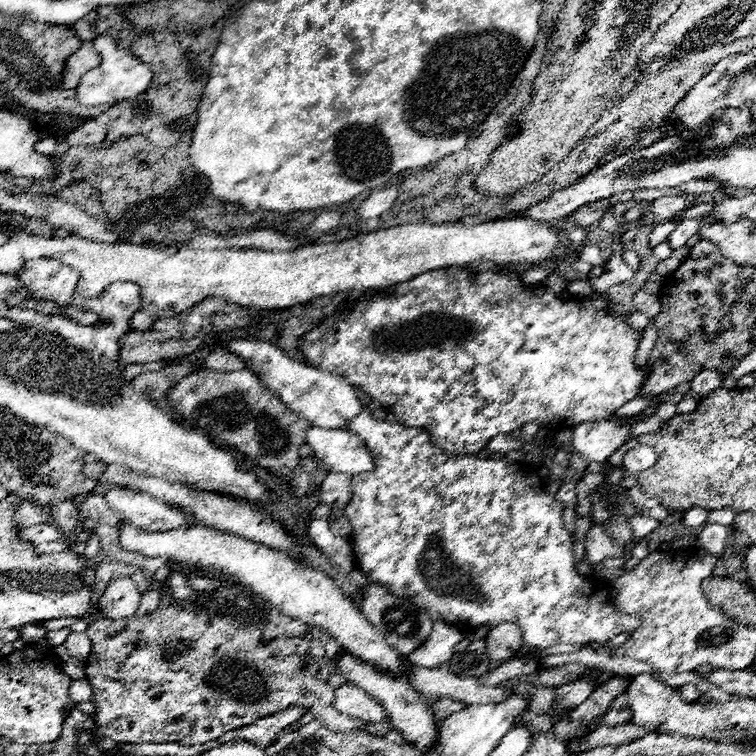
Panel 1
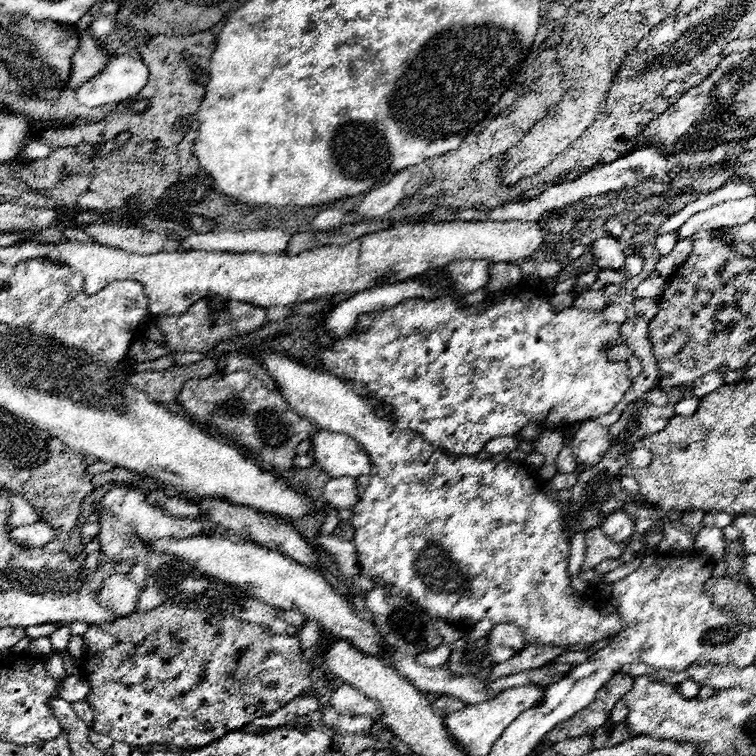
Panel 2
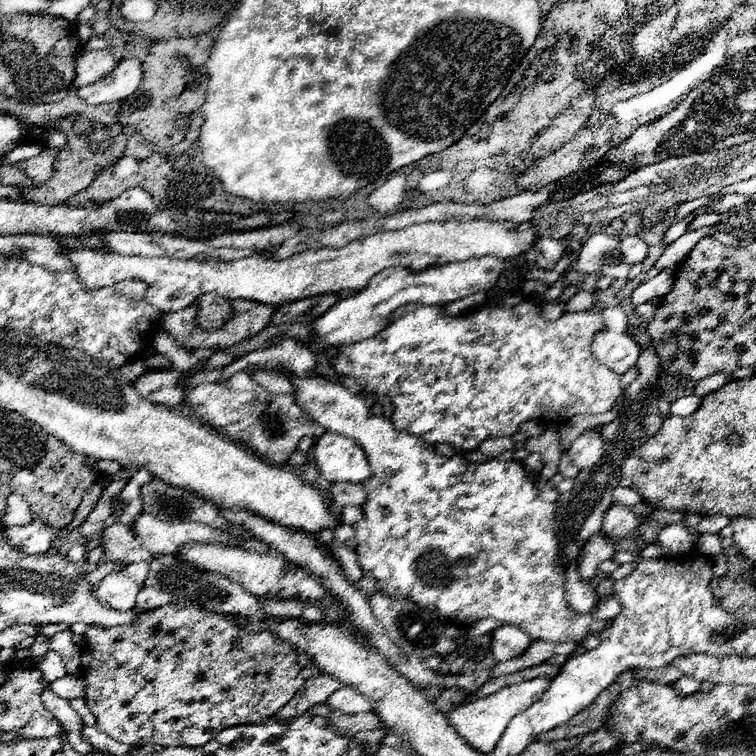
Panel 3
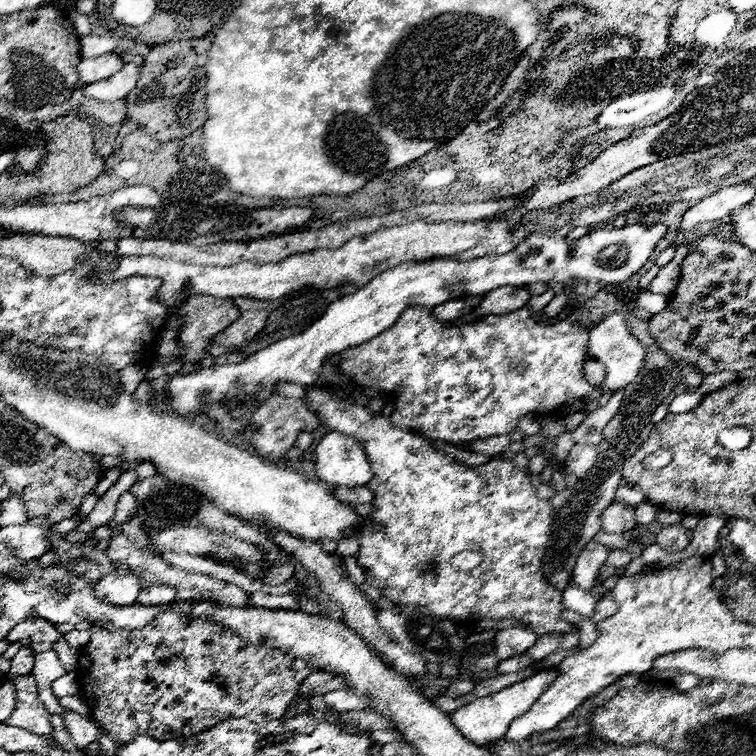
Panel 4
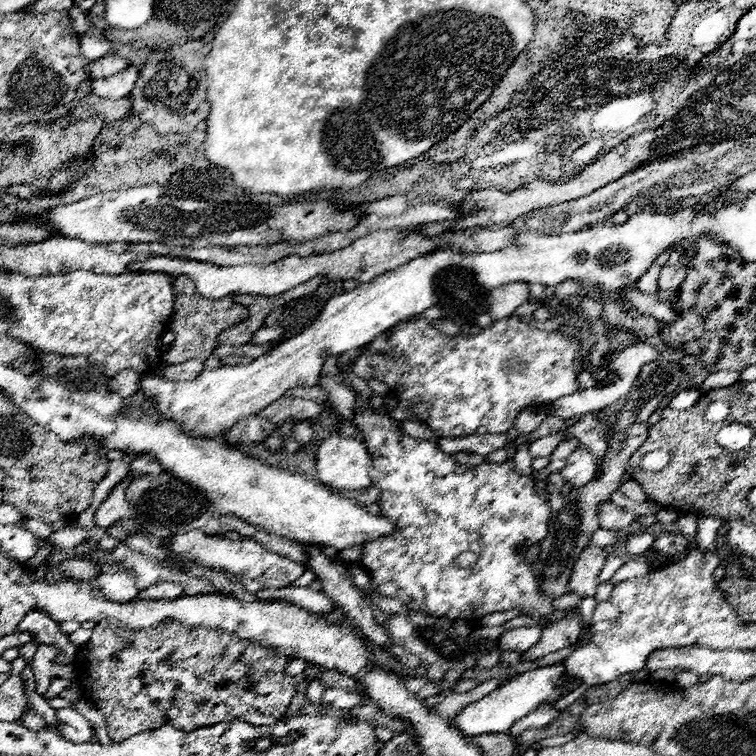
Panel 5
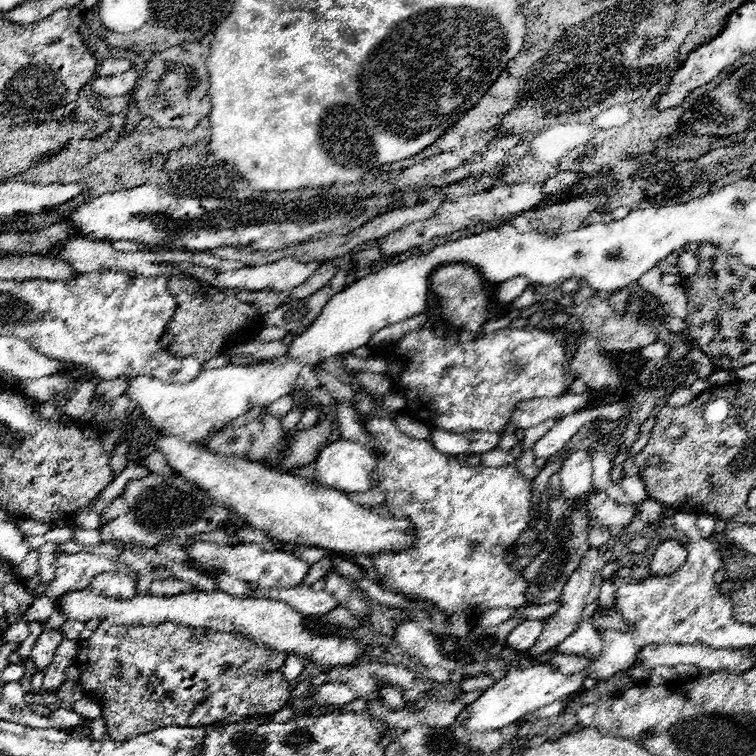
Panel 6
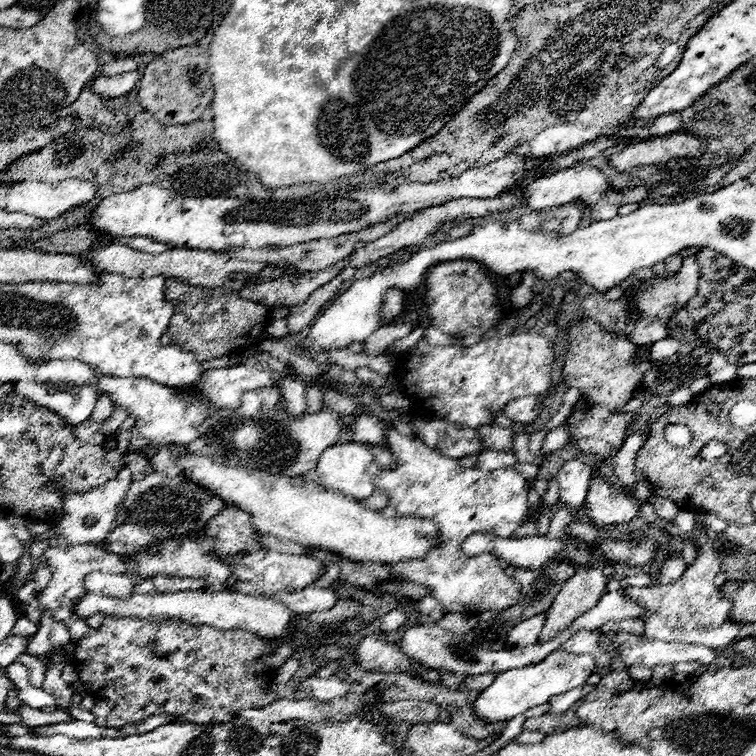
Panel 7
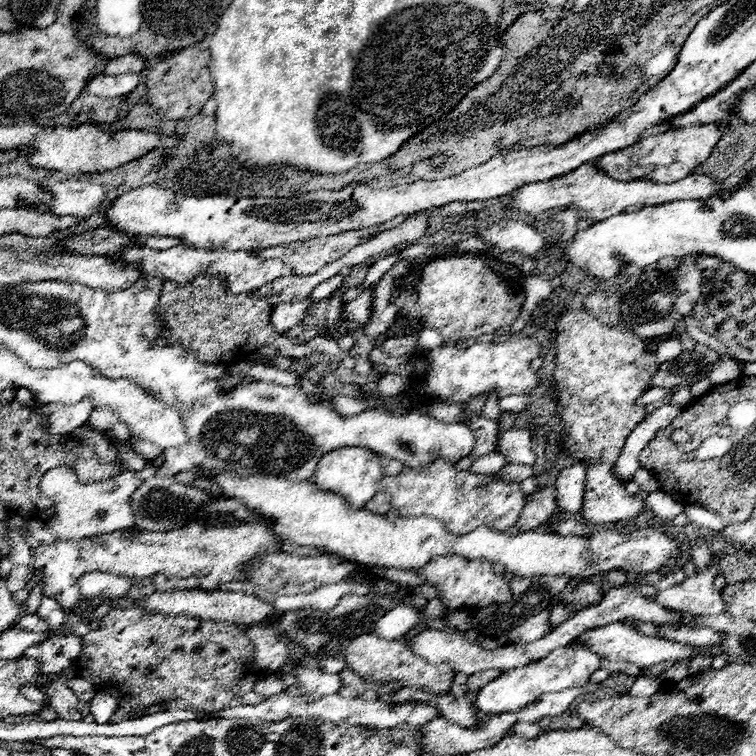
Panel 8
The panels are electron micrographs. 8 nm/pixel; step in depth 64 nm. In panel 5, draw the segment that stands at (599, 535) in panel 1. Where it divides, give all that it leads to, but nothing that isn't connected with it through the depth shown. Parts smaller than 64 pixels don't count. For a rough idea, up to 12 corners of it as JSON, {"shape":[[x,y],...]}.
{"shape":[[588,544],[574,566],[568,592],[594,596],[608,552]]}

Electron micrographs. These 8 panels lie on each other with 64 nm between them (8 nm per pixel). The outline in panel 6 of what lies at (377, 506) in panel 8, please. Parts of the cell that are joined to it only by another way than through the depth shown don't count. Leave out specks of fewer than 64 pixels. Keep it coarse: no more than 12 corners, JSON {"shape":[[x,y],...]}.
{"shape":[[372,486],[364,494],[350,494],[360,506],[384,504],[384,492]]}

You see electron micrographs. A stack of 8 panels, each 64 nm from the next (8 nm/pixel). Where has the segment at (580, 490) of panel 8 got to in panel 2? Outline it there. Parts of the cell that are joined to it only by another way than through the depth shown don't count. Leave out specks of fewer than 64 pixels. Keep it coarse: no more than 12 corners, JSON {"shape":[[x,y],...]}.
{"shape":[[584,422],[570,448],[576,462],[594,466],[614,438],[608,426]]}

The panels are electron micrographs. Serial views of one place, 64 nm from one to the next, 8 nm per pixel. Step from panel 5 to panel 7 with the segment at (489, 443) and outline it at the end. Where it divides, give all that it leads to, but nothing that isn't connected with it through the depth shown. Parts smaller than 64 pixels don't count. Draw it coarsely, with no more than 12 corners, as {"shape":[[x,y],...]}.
{"shape":[[412,418],[428,448],[448,458],[480,454],[480,434],[442,420]]}

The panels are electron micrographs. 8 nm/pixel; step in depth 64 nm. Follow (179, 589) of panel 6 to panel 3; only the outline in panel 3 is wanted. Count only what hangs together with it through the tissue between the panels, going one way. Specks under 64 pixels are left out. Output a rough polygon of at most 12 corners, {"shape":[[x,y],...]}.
{"shape":[[154,586],[142,588],[136,608],[154,610],[170,602],[168,592]]}

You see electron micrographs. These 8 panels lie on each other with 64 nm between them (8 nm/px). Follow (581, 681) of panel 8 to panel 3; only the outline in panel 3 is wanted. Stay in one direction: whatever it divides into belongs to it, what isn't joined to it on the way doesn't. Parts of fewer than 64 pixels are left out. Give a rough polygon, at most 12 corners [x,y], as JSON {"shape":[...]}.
{"shape":[[550,680],[506,686],[448,712],[450,726],[482,754]]}

